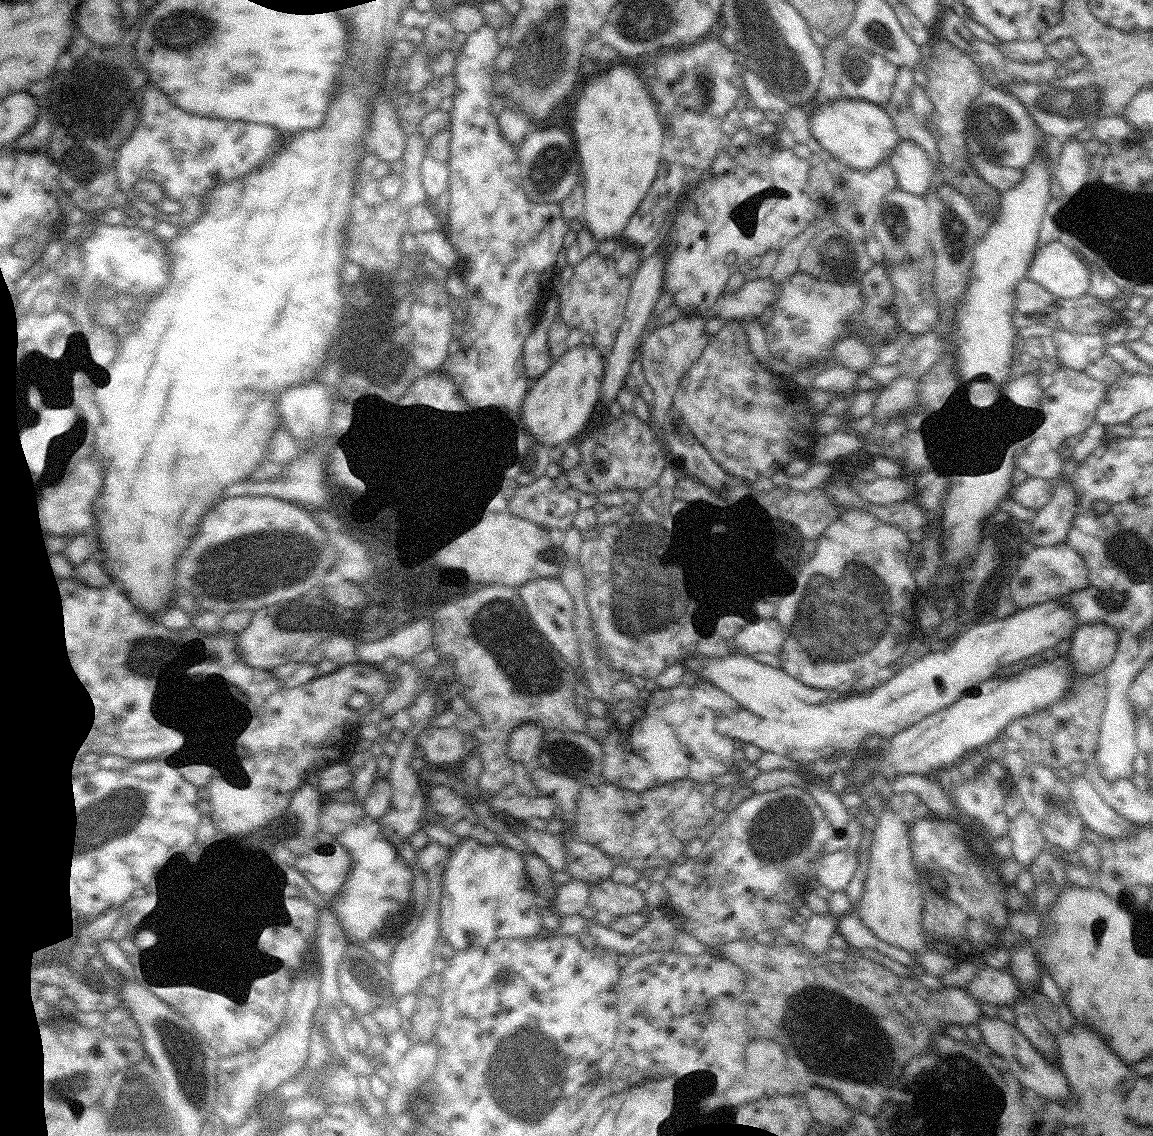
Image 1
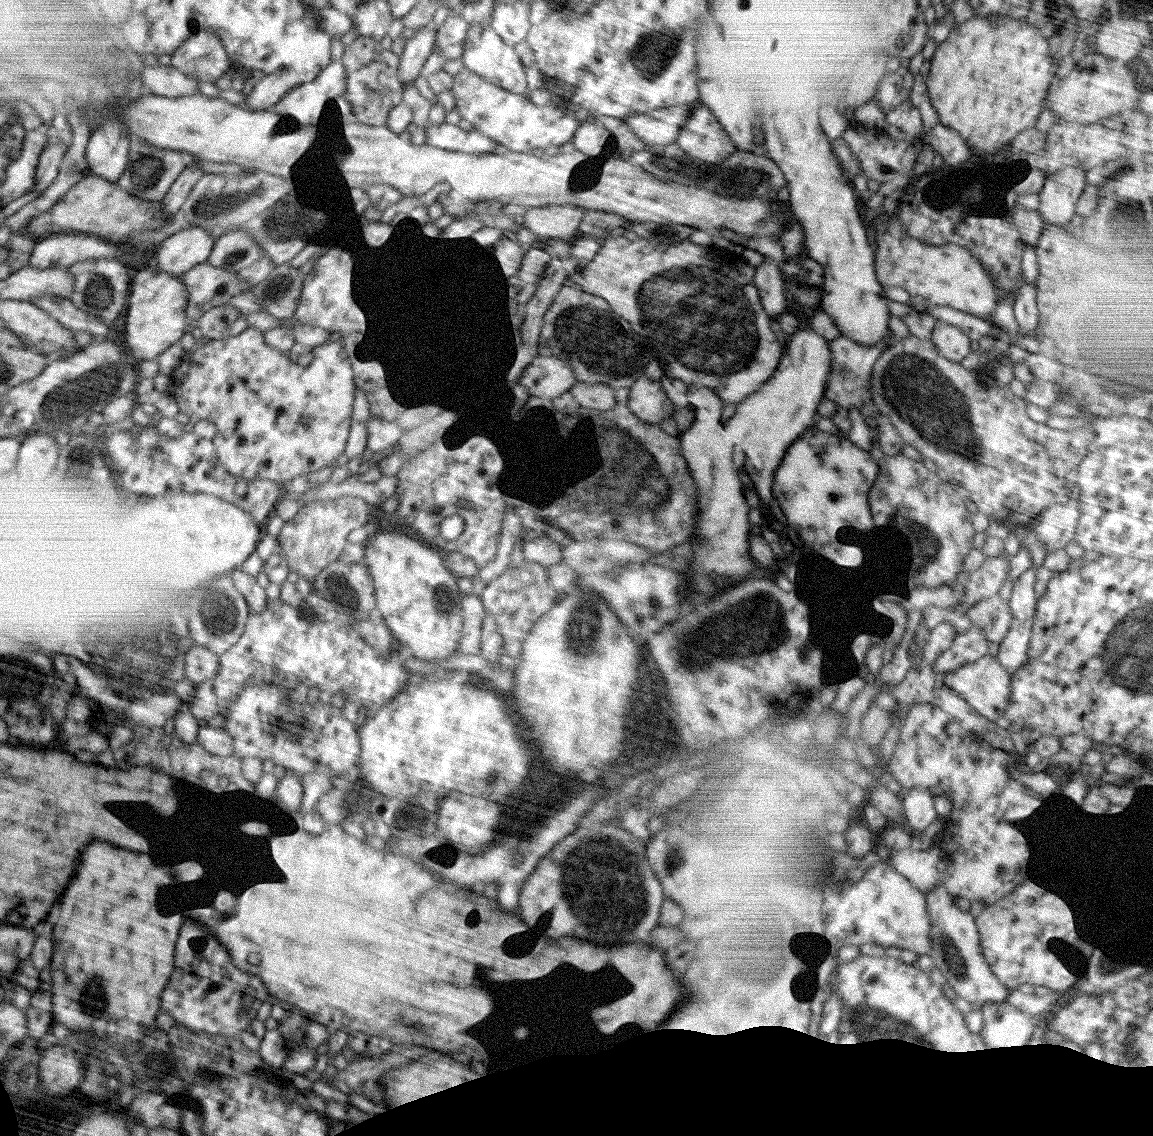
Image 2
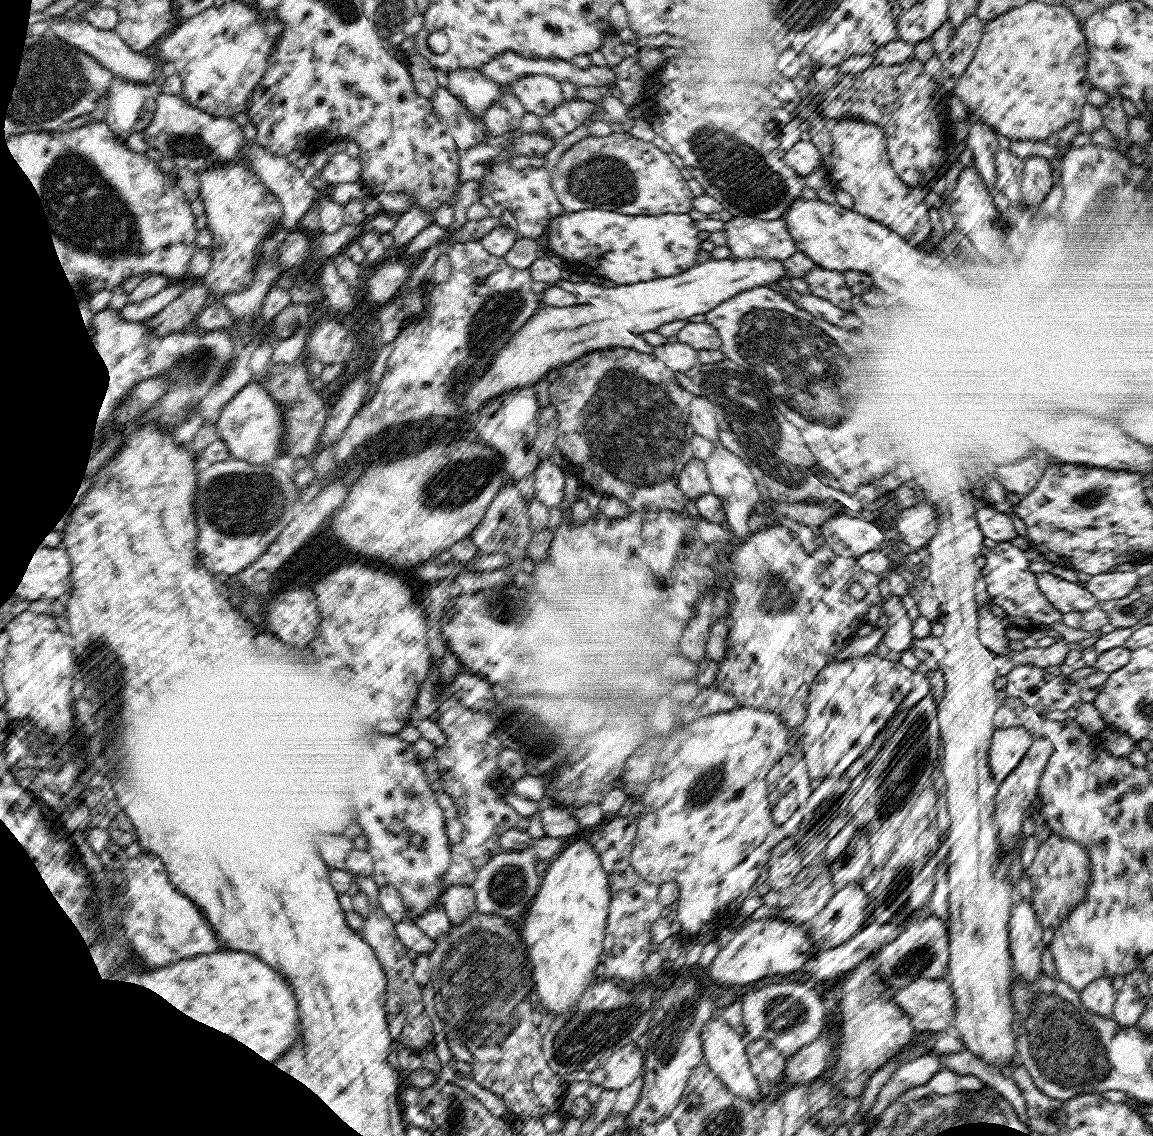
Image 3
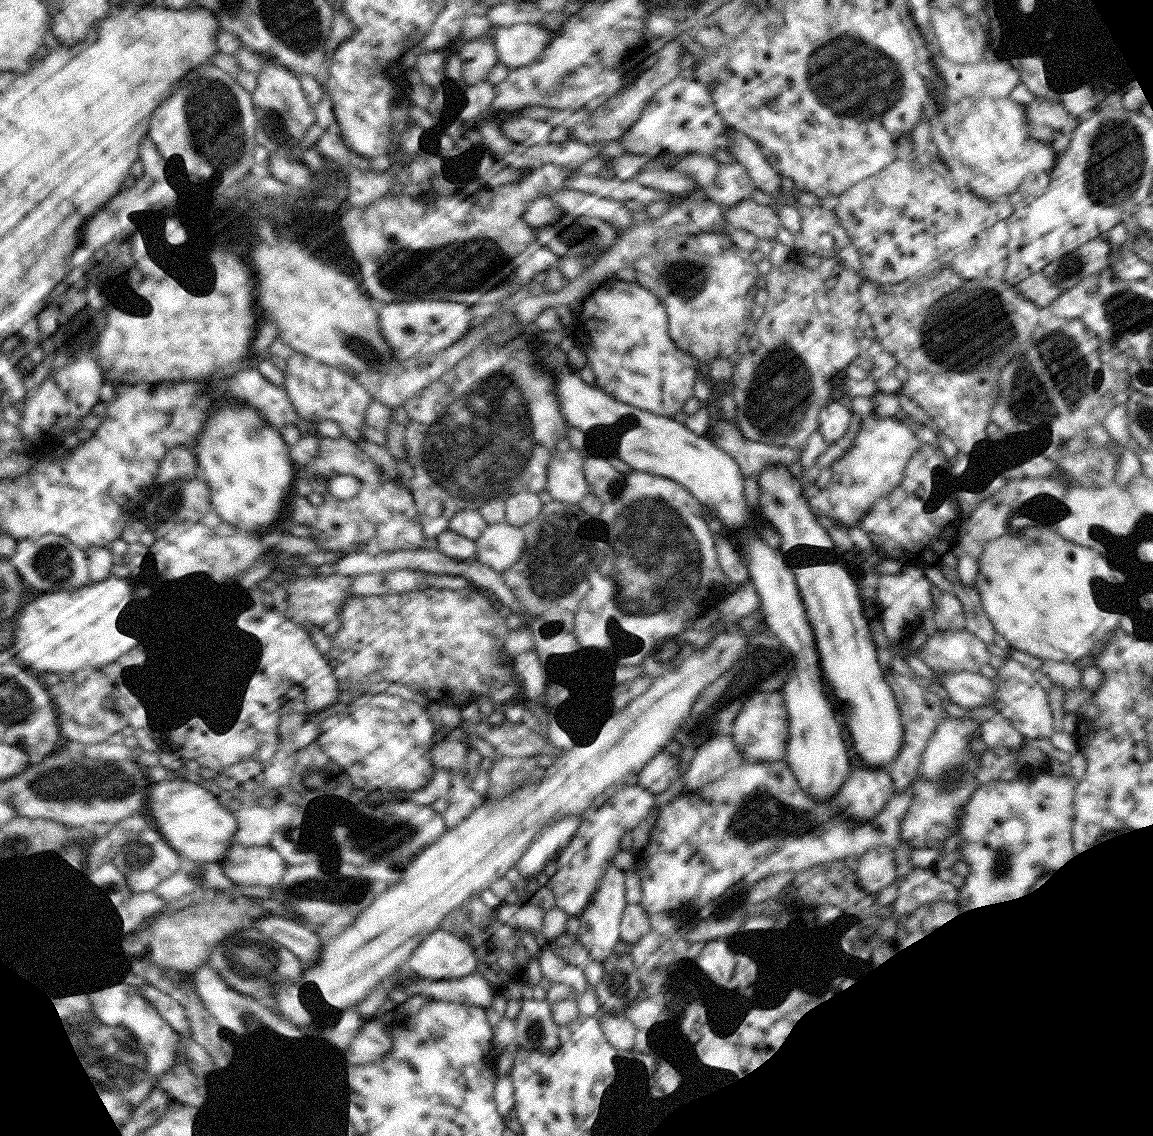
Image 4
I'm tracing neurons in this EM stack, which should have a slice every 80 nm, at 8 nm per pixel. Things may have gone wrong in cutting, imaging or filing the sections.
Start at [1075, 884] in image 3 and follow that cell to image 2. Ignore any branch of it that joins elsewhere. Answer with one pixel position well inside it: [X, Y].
[203, 56]

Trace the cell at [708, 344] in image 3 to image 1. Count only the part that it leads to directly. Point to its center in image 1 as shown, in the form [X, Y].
[763, 633]

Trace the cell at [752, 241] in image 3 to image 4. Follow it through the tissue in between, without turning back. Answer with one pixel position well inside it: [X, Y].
[750, 458]

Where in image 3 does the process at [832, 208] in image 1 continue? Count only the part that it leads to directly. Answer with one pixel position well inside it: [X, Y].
[810, 896]

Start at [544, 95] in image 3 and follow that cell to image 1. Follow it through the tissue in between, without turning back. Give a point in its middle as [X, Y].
[569, 896]

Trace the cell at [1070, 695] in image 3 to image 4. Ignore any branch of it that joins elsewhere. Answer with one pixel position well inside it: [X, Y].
[503, 956]

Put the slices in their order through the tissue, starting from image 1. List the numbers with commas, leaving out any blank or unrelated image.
1, 4, 2, 3

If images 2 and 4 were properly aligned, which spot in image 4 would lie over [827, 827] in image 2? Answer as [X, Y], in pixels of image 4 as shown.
[396, 83]

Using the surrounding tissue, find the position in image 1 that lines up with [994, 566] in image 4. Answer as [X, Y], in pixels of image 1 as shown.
[1048, 936]

